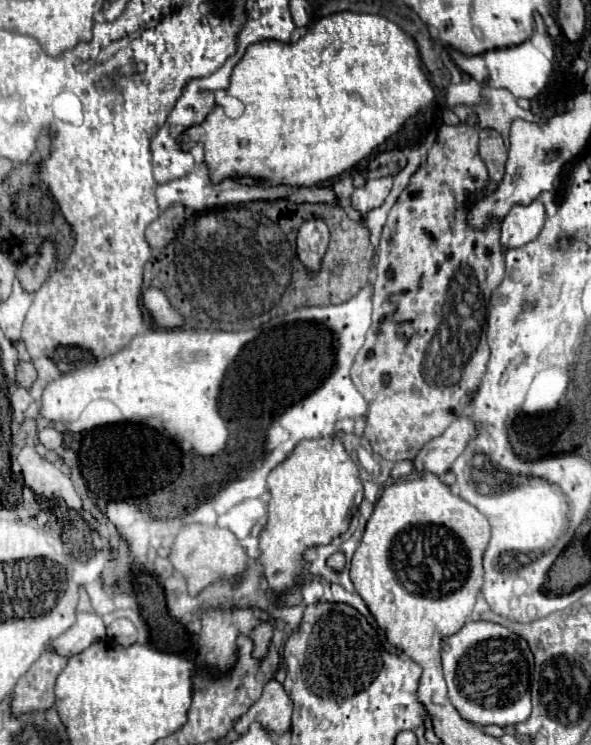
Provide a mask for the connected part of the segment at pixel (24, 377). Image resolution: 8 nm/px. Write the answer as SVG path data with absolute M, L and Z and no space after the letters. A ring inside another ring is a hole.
M19 362L17 364L17 382L19 382L19 386L29 390L31 384L35 382L35 378L37 378L37 372L35 372L31 362Z

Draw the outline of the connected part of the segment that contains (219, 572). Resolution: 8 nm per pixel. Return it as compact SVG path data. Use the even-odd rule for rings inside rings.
M203 524L185 526L179 532L179 536L175 538L173 550L169 554L169 560L175 568L175 572L179 572L185 578L189 596L197 596L201 590L205 590L207 586L215 584L215 582L221 582L221 580L227 580L227 582L241 580L241 576L245 574L245 568L247 568L247 552L239 544L235 534L227 528L203 526Z

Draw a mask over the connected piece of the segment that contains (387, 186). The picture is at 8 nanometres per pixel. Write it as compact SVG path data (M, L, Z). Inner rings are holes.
M391 176L377 178L377 180L367 180L361 188L357 188L351 194L351 206L357 212L367 214L369 210L379 208L385 202L385 198L391 192L391 186L393 186L393 178Z

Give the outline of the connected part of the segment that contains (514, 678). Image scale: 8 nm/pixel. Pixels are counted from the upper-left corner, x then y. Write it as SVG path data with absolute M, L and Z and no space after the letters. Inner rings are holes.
M471 620L459 632L443 638L441 658L449 700L467 722L475 726L497 724L507 728L531 716L529 668L533 664L533 654L527 642L509 628L487 620Z

